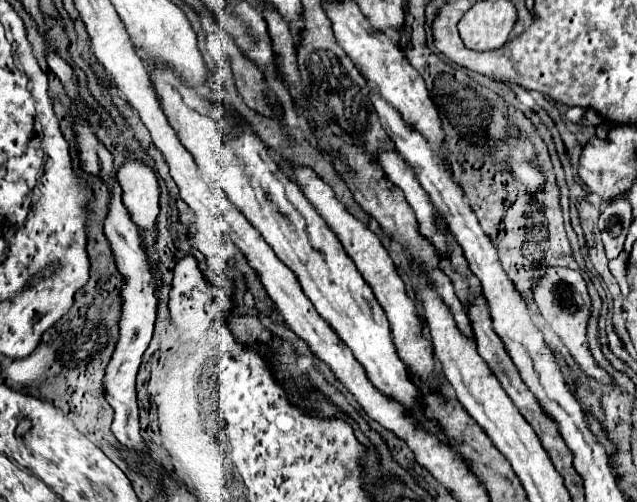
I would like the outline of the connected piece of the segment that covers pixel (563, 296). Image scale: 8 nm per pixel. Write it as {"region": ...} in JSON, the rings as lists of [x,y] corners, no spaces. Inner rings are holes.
{"region":[[[551,267],[551,269],[543,269],[543,275],[537,279],[539,285],[535,287],[535,303],[539,313],[543,315],[543,319],[553,327],[553,331],[563,339],[565,347],[569,349],[569,353],[573,355],[573,359],[577,361],[577,365],[589,375],[595,377],[603,383],[611,383],[611,377],[597,367],[597,363],[593,361],[589,349],[587,349],[587,319],[589,319],[589,309],[591,309],[591,299],[585,287],[585,281],[581,277],[579,271],[567,269],[567,267]]]}

